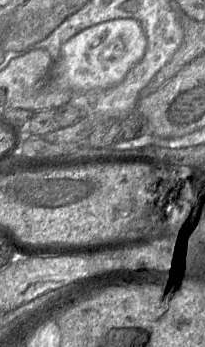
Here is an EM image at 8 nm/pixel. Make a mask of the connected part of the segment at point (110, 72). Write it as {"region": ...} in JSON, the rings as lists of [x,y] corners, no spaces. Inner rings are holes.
{"region":[[[114,19],[91,26],[66,41],[53,65],[53,79],[59,89],[86,92],[120,83],[144,56],[147,39],[134,19]]]}

